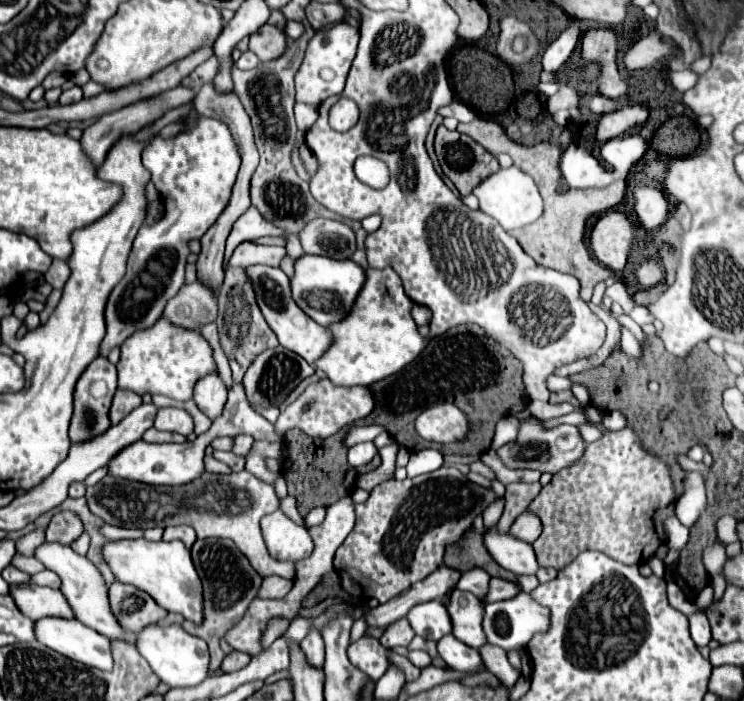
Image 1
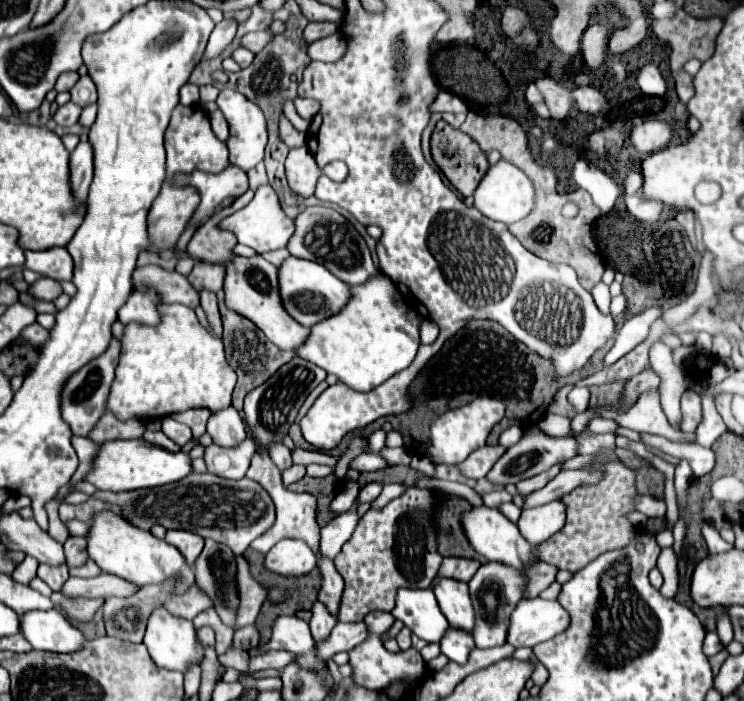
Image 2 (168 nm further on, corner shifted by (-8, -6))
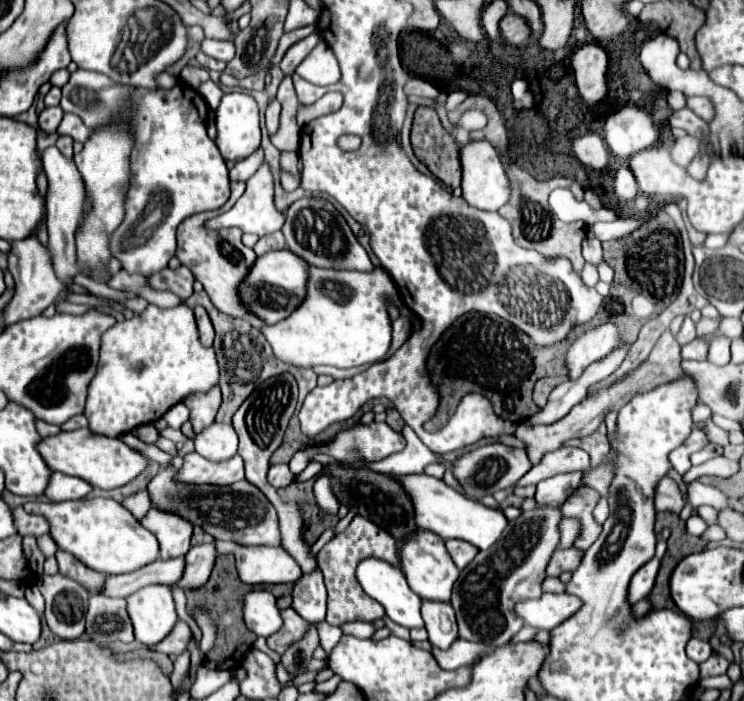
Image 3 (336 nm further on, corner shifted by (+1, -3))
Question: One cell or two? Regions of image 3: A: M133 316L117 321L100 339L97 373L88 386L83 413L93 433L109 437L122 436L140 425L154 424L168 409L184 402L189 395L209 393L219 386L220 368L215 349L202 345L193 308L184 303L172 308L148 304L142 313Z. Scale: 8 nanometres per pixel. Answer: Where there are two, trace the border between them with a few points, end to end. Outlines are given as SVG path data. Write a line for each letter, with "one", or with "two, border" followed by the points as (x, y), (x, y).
A: one

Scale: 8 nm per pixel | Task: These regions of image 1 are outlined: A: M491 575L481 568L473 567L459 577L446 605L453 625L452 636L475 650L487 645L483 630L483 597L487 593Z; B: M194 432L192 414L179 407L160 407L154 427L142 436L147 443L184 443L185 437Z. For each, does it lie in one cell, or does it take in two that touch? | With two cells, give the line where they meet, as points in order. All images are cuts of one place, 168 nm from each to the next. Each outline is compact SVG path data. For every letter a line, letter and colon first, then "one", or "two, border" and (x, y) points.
A: two, border (455, 588), (471, 591), (482, 601)
B: two, border (154, 427), (160, 430), (177, 432), (184, 437)

